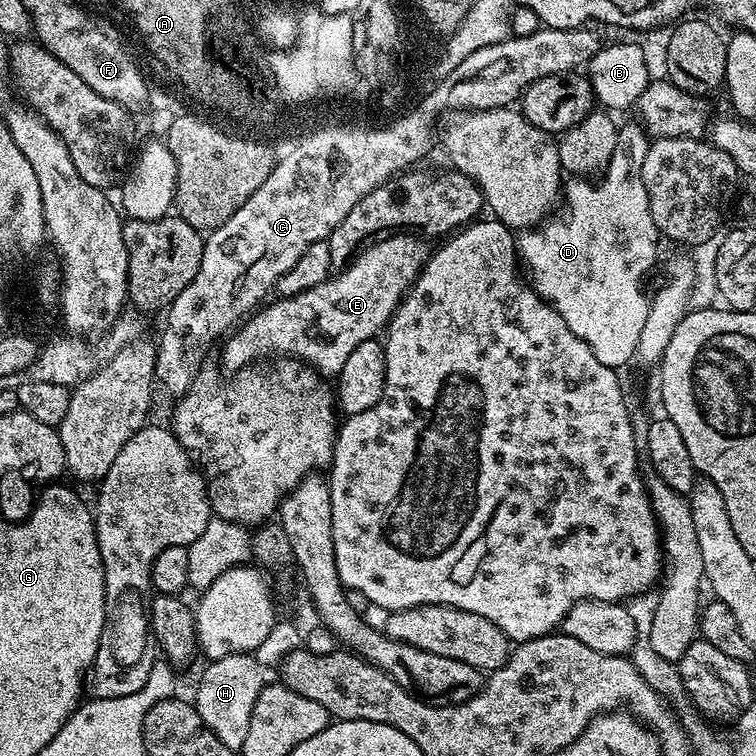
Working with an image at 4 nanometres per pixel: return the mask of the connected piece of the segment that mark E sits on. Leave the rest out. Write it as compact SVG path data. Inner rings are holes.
M411 234L388 236L385 240L365 248L347 268L339 274L329 275L328 279L318 286L302 294L280 296L273 304L265 303L259 310L253 311L223 341L225 344L224 353L220 356L221 362L229 368L229 373L235 374L241 368L260 362L256 360L262 359L263 356L272 356L271 358L281 356L295 358L315 368L325 377L335 377L336 373L342 370L342 362L350 358L350 353L353 352L354 346L358 346L358 342L375 340L387 329L388 321L396 312L396 307L408 295L409 290L412 289L412 283L418 279L424 270L424 265L428 263L430 255L428 244L427 239Z

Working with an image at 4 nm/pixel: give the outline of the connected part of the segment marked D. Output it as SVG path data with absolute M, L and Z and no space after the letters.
M621 123L616 129L614 154L600 178L604 180L593 182L588 178L572 178L569 184L567 181L563 185L562 200L568 203L564 224L544 222L521 231L518 236L518 256L536 293L562 314L562 322L566 322L566 326L590 346L594 358L598 358L602 366L617 370L623 369L623 364L636 355L638 338L642 338L642 326L646 326L650 307L649 293L644 293L644 275L655 266L656 247L662 243L660 231L650 214L650 198L642 182L642 162L646 162L649 143L650 137L643 124Z

